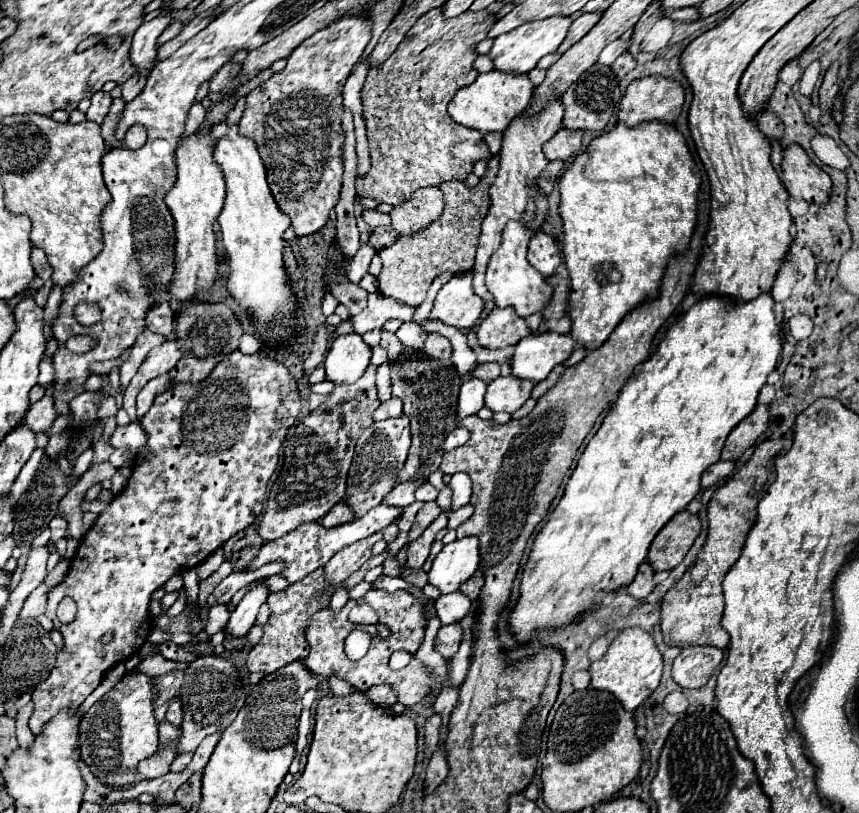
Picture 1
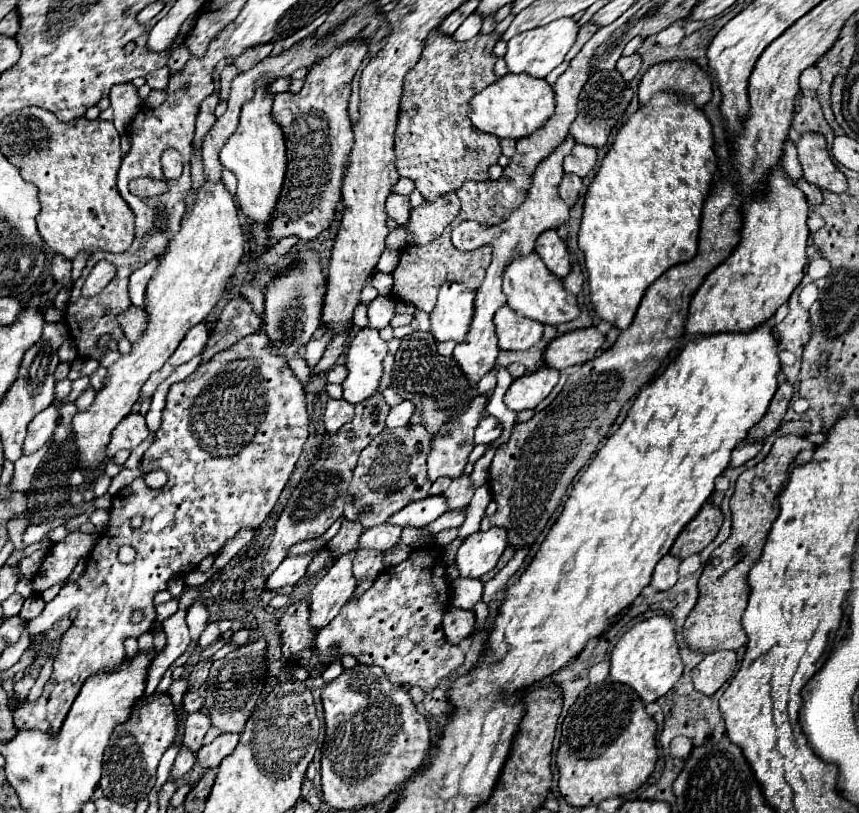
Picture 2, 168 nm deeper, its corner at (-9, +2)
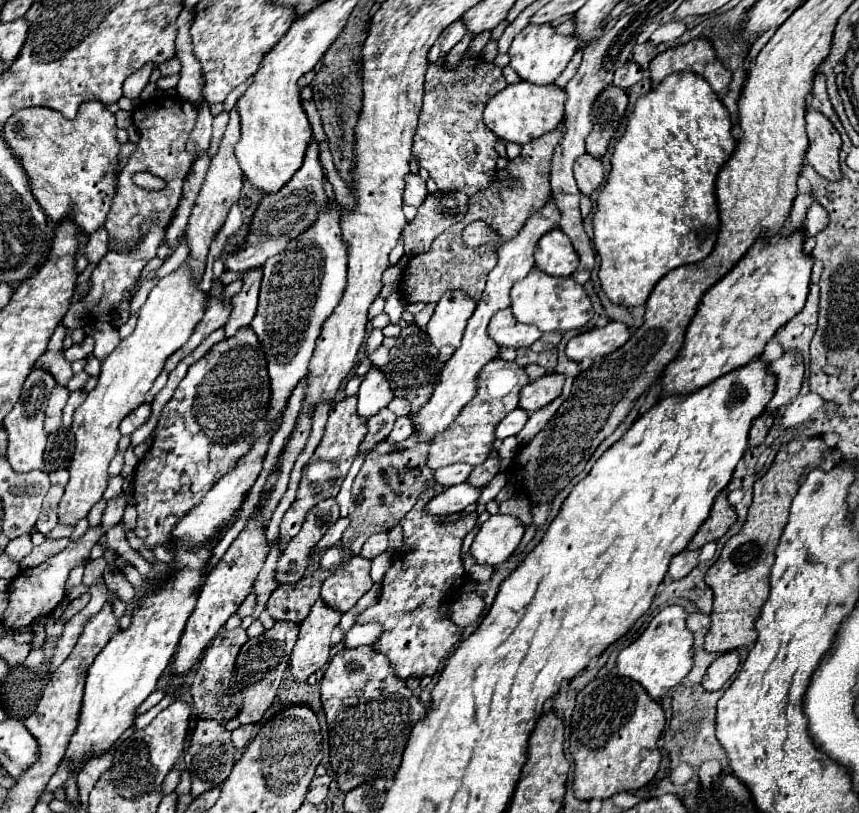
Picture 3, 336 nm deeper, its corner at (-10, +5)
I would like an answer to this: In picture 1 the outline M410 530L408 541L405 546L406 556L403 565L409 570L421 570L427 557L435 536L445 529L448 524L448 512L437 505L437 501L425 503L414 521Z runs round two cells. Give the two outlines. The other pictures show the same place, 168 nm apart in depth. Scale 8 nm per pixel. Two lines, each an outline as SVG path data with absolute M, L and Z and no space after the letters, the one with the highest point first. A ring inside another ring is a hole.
M437 501L425 503L423 507L419 509L419 513L417 513L417 518L410 530L408 541L414 541L414 539L419 538L423 531L425 531L427 527L431 526L431 523L434 523L435 519L438 519L439 515L442 515L443 512L443 509L437 505Z
M443 512L439 515L438 519L435 519L431 526L427 527L423 531L419 538L410 541L406 546L406 556L403 565L408 567L409 570L421 570L427 557L429 557L429 550L431 549L432 543L435 541L435 536L445 529L448 524L448 512Z

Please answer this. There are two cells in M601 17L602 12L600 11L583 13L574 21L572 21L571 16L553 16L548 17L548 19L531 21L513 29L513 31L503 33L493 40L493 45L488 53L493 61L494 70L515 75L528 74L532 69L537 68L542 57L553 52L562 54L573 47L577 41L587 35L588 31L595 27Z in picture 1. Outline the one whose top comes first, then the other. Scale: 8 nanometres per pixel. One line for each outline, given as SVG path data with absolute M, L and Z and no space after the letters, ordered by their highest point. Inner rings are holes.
M595 11L594 13L583 13L581 17L577 17L577 19L571 22L569 32L567 32L567 36L563 43L557 48L557 52L562 54L573 47L577 41L583 38L584 35L587 35L588 31L591 31L591 29L595 27L595 24L598 23L601 17L602 12L600 11Z
M553 16L548 19L531 21L513 31L499 35L493 40L493 45L488 53L493 61L494 70L515 75L530 73L532 69L537 68L542 57L557 52L557 48L560 47L569 32L571 22L571 16Z

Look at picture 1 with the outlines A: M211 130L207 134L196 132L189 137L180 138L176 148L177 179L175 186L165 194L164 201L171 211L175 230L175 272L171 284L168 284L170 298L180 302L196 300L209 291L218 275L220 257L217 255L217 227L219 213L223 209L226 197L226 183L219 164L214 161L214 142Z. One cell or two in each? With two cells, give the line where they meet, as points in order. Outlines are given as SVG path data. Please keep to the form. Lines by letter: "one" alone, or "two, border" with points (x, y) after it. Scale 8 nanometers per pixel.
A: one

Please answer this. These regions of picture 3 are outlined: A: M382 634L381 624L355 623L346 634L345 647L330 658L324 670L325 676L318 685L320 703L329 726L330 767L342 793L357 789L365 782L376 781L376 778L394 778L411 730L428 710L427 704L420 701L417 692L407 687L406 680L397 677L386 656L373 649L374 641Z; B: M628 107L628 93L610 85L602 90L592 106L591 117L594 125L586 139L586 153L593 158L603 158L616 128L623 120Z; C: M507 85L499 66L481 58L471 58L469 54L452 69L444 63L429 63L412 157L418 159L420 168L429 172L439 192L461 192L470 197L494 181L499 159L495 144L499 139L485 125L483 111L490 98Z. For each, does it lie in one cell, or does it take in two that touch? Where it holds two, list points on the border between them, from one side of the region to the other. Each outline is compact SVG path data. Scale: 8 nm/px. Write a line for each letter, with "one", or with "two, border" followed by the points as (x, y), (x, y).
A: two, border (345, 647), (355, 647), (363, 644), (372, 647)
B: one
C: one

